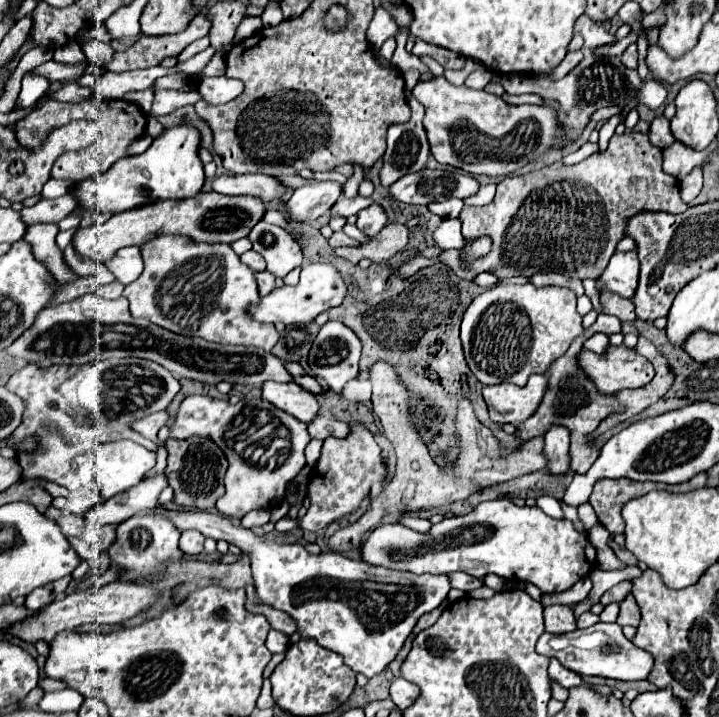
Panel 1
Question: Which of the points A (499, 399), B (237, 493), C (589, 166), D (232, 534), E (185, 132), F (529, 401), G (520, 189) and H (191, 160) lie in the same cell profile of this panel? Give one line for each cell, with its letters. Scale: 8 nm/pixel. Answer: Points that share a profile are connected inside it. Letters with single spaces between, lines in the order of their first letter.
A F
B
C G
D
E H

